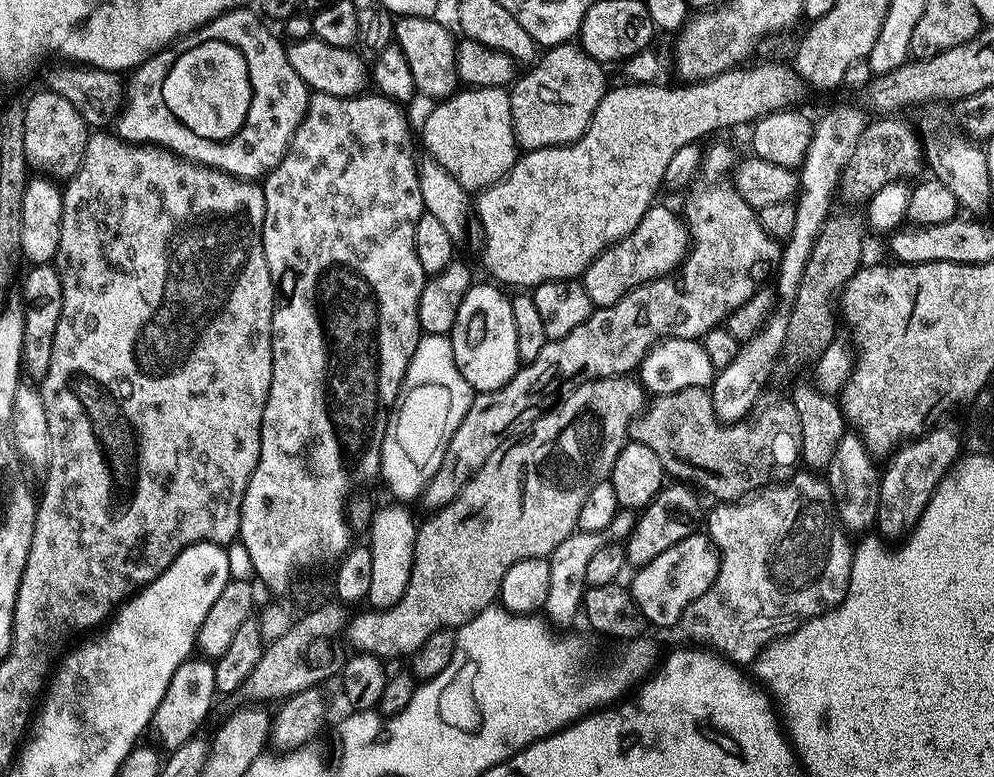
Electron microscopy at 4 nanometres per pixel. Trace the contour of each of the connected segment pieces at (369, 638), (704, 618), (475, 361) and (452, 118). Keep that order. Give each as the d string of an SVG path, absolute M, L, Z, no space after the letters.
M627 375L608 376L604 380L591 380L582 386L578 386L568 396L563 397L559 402L553 404L551 408L545 410L541 416L533 419L530 424L532 429L521 440L516 440L513 444L511 442L505 443L498 450L494 450L494 454L490 454L490 458L486 458L484 465L466 482L466 486L457 494L455 500L447 504L446 507L439 509L435 514L429 515L432 517L424 525L421 523L417 527L414 566L410 574L410 586L406 586L406 594L396 605L384 612L366 610L360 618L356 619L355 617L353 619L348 630L348 635L350 634L350 640L354 646L353 649L356 652L370 652L381 658L400 656L403 652L405 654L415 652L418 646L422 646L422 642L426 642L426 638L430 638L430 634L434 634L444 627L455 630L461 624L479 614L484 608L493 607L494 601L500 595L502 578L506 578L506 570L510 570L510 566L514 566L514 562L522 562L522 558L536 558L538 556L547 558L552 555L553 550L559 544L572 536L572 533L577 531L578 514L582 510L582 502L586 502L586 494L590 492L595 484L611 477L614 462L629 439L628 426L632 423L633 416L637 415L645 407L645 389L635 379L632 379L633 381L628 379L632 378Z
M800 470L800 473L793 480L788 480L785 484L778 485L777 488L774 488L774 486L765 487L759 494L753 495L743 502L720 502L715 507L716 509L708 516L708 529L706 529L706 532L712 543L716 545L716 551L720 554L720 569L710 586L710 590L706 590L706 594L694 598L694 602L690 602L684 607L679 623L684 624L690 639L697 640L698 643L705 644L708 647L705 649L727 658L737 666L745 666L744 664L748 663L749 665L759 655L760 649L765 644L770 644L773 640L778 640L782 636L789 636L796 629L801 628L808 620L821 616L823 612L829 612L831 608L839 606L842 598L848 593L854 548L851 543L848 545L849 537L844 529L840 527L833 501L830 499L830 489L827 483L819 475L808 470Z
M473 283L466 298L462 298L462 306L458 306L458 318L450 333L454 362L476 394L506 386L522 364L518 358L517 335L514 334L512 301L499 292L501 289L495 283L492 284Z
M469 87L439 101L435 107L424 120L424 144L460 183L457 185L464 190L483 190L504 179L518 159L511 95L503 88Z

